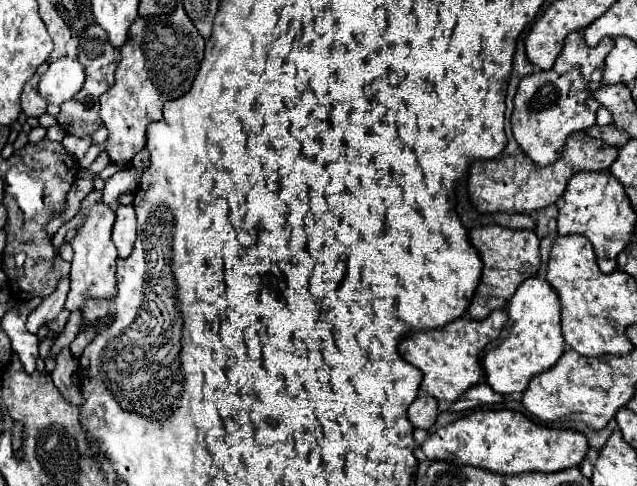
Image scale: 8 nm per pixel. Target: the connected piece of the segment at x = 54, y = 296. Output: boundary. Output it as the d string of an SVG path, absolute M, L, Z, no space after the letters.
M63 277L59 283L57 283L57 289L45 297L41 301L41 305L29 315L27 319L27 331L39 331L41 325L49 323L51 319L57 317L57 313L63 309L65 305L65 297L69 293L69 277Z

